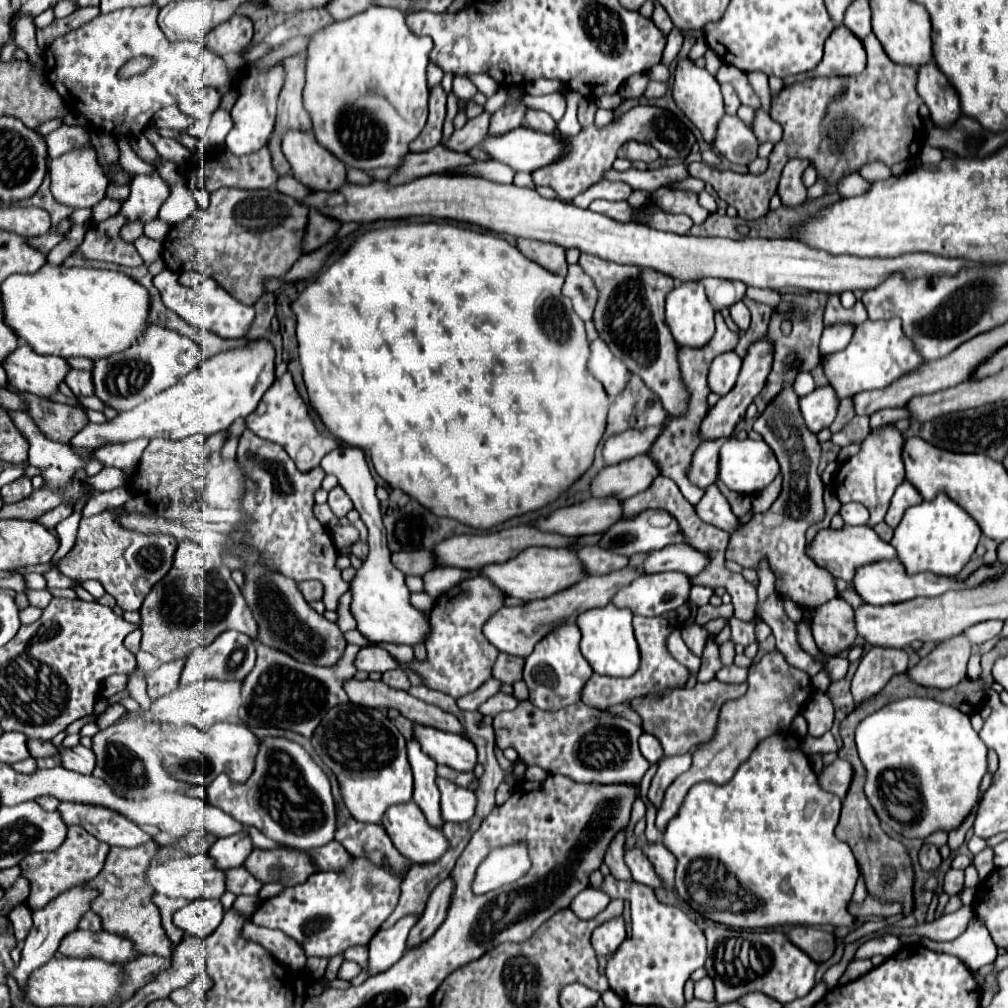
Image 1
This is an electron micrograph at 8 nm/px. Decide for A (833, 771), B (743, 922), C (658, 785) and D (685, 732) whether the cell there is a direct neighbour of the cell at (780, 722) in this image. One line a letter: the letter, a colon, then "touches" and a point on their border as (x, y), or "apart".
A: apart
B: touches (726, 782)
C: touches (675, 779)
D: touches (719, 713)

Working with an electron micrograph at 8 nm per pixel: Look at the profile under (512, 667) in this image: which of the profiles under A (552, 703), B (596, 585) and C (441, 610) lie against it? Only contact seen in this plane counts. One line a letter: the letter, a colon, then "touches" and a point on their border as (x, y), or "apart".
A: touches (523, 668)
B: touches (511, 654)
C: touches (493, 663)

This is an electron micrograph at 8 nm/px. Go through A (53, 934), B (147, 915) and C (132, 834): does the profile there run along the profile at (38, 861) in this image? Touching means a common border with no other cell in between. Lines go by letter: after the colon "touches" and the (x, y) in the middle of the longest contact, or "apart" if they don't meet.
A: touches (59, 894)
B: touches (102, 866)
C: touches (90, 833)

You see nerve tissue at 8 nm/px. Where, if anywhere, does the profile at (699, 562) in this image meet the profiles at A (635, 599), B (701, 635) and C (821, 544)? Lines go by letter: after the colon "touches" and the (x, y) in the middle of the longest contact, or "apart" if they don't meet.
A: touches (666, 571)
B: apart
C: apart

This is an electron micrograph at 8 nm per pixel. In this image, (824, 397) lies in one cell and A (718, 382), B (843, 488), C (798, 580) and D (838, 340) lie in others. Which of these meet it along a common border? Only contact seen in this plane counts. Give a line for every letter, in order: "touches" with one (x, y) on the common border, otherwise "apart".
A: apart
B: apart
C: touches (803, 419)
D: apart

